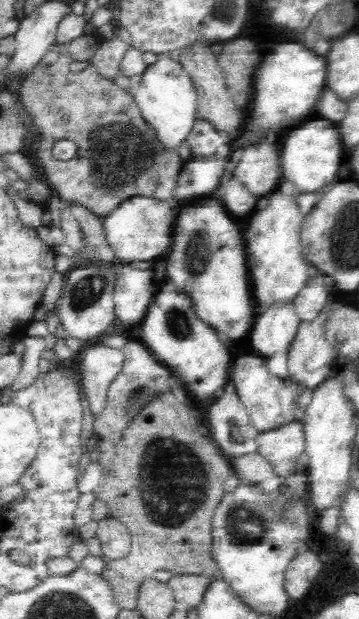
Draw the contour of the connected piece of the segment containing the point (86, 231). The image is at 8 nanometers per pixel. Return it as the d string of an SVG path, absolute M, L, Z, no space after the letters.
M79 204L70 205L70 214L79 223L80 234L84 239L71 258L56 255L56 272L67 272L72 267L81 267L83 264L89 263L89 260L96 262L116 259L113 249L103 236L103 223L98 216L91 214Z

